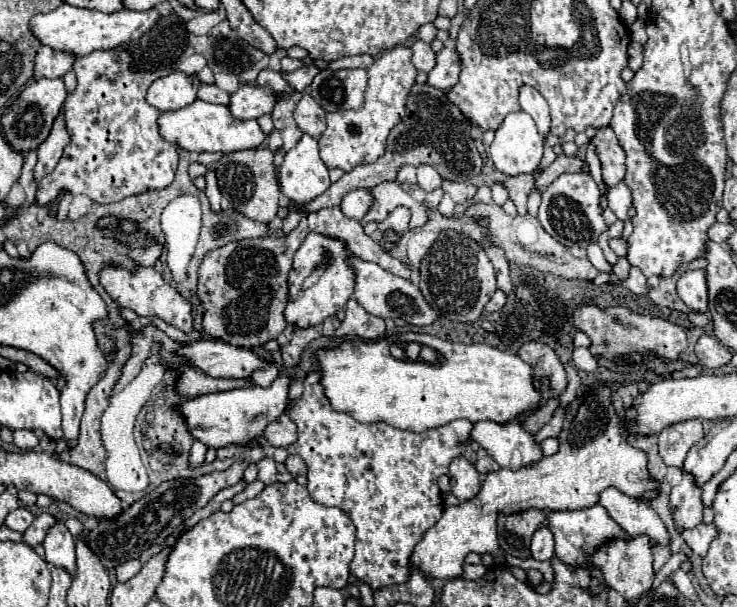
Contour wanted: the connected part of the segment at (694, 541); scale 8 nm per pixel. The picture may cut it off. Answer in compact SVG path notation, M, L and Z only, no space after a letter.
M698 524L696 528L682 532L682 538L688 542L692 552L698 556L704 556L708 552L708 546L714 536L716 536L714 524Z

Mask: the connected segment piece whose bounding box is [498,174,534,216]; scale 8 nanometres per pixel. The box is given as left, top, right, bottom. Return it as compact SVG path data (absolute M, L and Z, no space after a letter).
M526 174L526 176L514 176L514 178L506 178L504 182L498 182L502 186L506 186L508 194L510 194L510 200L516 204L518 208L518 214L524 216L526 214L526 200L528 200L528 194L534 186L534 178L532 174Z

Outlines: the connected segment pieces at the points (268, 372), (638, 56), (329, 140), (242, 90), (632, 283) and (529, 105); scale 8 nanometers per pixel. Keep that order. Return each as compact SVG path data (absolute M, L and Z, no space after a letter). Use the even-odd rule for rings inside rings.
M268 364L266 368L254 370L252 376L250 376L250 380L252 380L254 384L266 388L266 386L270 386L270 384L278 378L278 372L280 372L280 370L278 370L278 364Z
M632 42L628 46L628 68L630 70L640 70L640 66L642 66L642 46Z
M394 46L374 60L374 64L368 68L368 90L364 106L360 110L338 110L326 114L326 130L322 132L318 144L320 158L328 168L350 172L352 168L370 164L384 154L388 132L406 114L406 98L416 74L418 70L410 62L408 46Z
M244 84L238 88L238 92L230 96L228 108L236 118L250 120L250 118L260 118L264 114L270 114L280 98L282 96L270 88Z
M634 266L630 268L630 276L628 276L626 282L620 282L618 278L614 278L614 282L620 284L620 286L624 286L624 288L628 288L630 292L634 292L634 294L638 294L638 296L648 296L646 276L644 276L638 268L634 268Z
M522 86L520 88L520 108L524 112L528 112L534 122L536 122L536 128L542 136L548 136L550 134L550 114L548 114L548 104L546 100L542 98L542 94L530 86Z

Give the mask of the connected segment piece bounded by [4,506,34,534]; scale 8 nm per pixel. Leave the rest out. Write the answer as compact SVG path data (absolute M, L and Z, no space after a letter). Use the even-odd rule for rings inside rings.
M20 506L18 510L14 510L14 512L10 512L10 516L6 518L6 526L10 528L10 530L16 530L16 532L24 532L30 524L32 524L32 520L34 520L34 516L30 514L30 510L26 510L24 506Z

